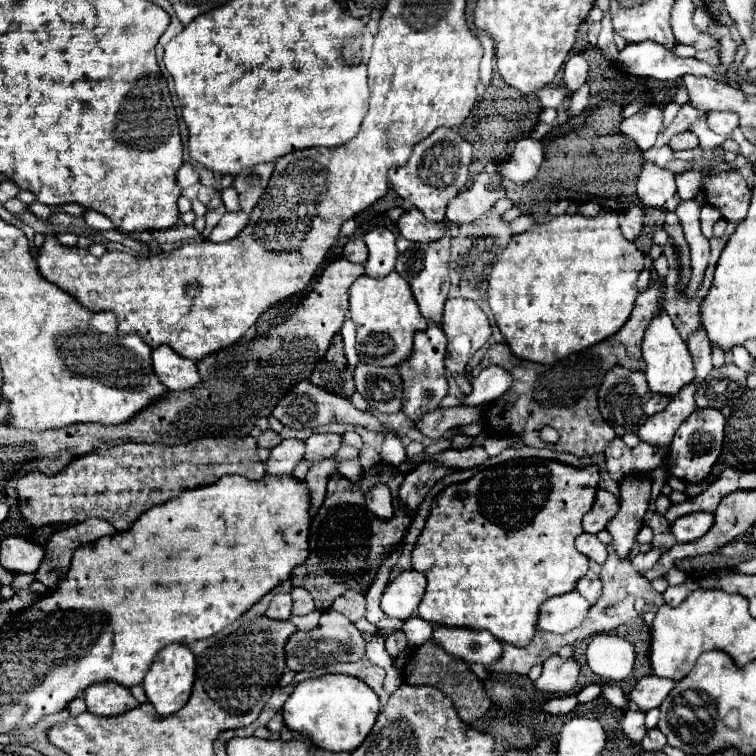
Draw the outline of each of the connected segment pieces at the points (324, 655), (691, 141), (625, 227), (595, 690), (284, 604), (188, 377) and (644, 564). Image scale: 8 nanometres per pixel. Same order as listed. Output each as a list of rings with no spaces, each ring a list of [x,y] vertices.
[[[326,611],[322,621],[312,631],[296,631],[286,641],[286,669],[288,671],[314,671],[318,667],[326,667],[330,663],[342,661],[358,661],[366,655],[366,641],[362,633],[350,623],[346,617]]]
[[[686,131],[686,133],[678,133],[670,139],[670,149],[672,151],[688,151],[688,149],[694,149],[698,147],[698,137],[692,133],[692,131]]]
[[[630,207],[626,213],[619,214],[618,222],[623,235],[626,239],[633,242],[644,226],[643,212],[631,212]]]
[[[598,683],[588,685],[588,687],[584,687],[582,691],[578,691],[578,693],[576,693],[576,697],[578,697],[578,701],[580,701],[580,703],[588,703],[588,701],[592,701],[592,699],[600,697],[600,695],[602,695],[602,685],[598,685]]]
[[[276,595],[266,611],[266,617],[274,621],[286,621],[290,617],[290,607],[292,607],[290,595]]]
[[[168,345],[152,349],[152,367],[160,383],[166,385],[170,391],[192,389],[200,381],[196,363],[186,357],[180,357]]]
[[[652,547],[652,551],[648,551],[648,553],[638,553],[636,557],[632,557],[632,559],[630,559],[630,565],[632,565],[638,573],[642,573],[642,571],[648,571],[648,569],[658,561],[658,557],[660,557],[660,551],[658,551],[656,547]]]

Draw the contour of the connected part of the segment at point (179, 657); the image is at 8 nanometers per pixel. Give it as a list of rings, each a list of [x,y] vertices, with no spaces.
[[[180,643],[168,645],[158,653],[156,661],[150,665],[150,671],[146,673],[146,677],[142,681],[146,697],[154,705],[158,715],[164,715],[164,717],[172,715],[188,703],[192,683],[194,683],[194,675],[196,675],[196,659],[186,645],[180,645]]]

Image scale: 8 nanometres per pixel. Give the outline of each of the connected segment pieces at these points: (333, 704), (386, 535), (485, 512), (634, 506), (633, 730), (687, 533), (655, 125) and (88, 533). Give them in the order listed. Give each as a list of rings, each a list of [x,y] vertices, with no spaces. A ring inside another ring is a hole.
[[[324,675],[298,683],[282,707],[290,731],[310,735],[312,743],[326,751],[354,751],[370,733],[378,717],[378,695],[360,679],[350,675]]]
[[[378,463],[372,469],[366,469],[368,477],[360,481],[360,485],[352,485],[346,481],[346,477],[340,477],[340,473],[334,473],[328,479],[326,499],[318,513],[312,519],[310,529],[310,545],[314,547],[310,551],[312,557],[306,561],[306,573],[294,573],[290,577],[292,587],[304,587],[314,597],[316,609],[326,611],[330,609],[332,601],[346,591],[356,591],[366,595],[366,591],[376,581],[378,569],[384,559],[388,559],[394,553],[394,545],[398,547],[402,543],[402,537],[410,525],[410,513],[404,513],[398,503],[398,511],[390,519],[382,519],[374,515],[366,503],[364,503],[364,491],[362,485],[374,485],[374,483],[386,483],[390,489],[398,489],[404,475],[390,465]]]
[[[548,461],[548,463],[532,463],[532,465],[494,465],[488,469],[482,469],[476,473],[476,489],[470,489],[470,481],[464,483],[452,483],[448,487],[444,487],[442,493],[438,493],[432,501],[432,509],[428,515],[428,521],[416,541],[416,547],[412,551],[412,567],[420,573],[426,575],[428,579],[428,587],[426,587],[426,595],[422,599],[422,603],[418,605],[418,615],[424,621],[430,623],[442,623],[442,625],[450,625],[450,627],[472,627],[472,629],[486,629],[490,631],[494,637],[498,637],[500,641],[512,643],[512,645],[528,645],[528,641],[532,639],[532,633],[536,631],[536,613],[538,607],[542,605],[542,601],[546,597],[552,595],[562,595],[574,589],[576,581],[584,575],[584,571],[588,571],[588,559],[576,551],[574,547],[574,537],[582,533],[582,525],[580,519],[584,513],[588,513],[588,509],[592,509],[592,503],[596,499],[596,491],[598,491],[598,481],[600,481],[600,467],[598,465],[588,465],[588,467],[572,467],[568,463],[560,463],[560,461]]]
[[[624,481],[624,485],[620,485],[620,509],[606,525],[618,559],[626,559],[630,555],[638,531],[644,525],[648,499],[650,481]]]
[[[626,711],[624,713],[624,719],[622,719],[622,729],[624,729],[624,733],[632,741],[642,741],[642,737],[646,733],[644,713],[642,711]]]
[[[692,513],[678,517],[670,525],[670,531],[678,543],[688,543],[702,537],[710,529],[710,525],[712,525],[712,513]]]
[[[646,105],[632,117],[620,123],[620,131],[636,141],[636,145],[646,151],[656,143],[656,135],[662,127],[662,107],[660,105]]]
[[[88,517],[82,523],[70,525],[68,529],[54,533],[46,543],[46,557],[44,557],[42,565],[34,573],[36,581],[42,581],[48,589],[54,589],[66,575],[70,555],[76,547],[80,547],[84,543],[92,543],[92,541],[96,541],[104,535],[112,535],[112,533],[116,533],[114,525],[110,521],[98,519],[98,517]]]

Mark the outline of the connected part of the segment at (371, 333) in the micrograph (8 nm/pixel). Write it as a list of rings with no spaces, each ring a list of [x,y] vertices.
[[[392,271],[388,277],[360,275],[350,287],[350,317],[356,325],[356,351],[360,363],[378,367],[390,367],[412,353],[412,337],[424,329],[426,319],[422,317],[416,299],[412,297],[408,281]]]

